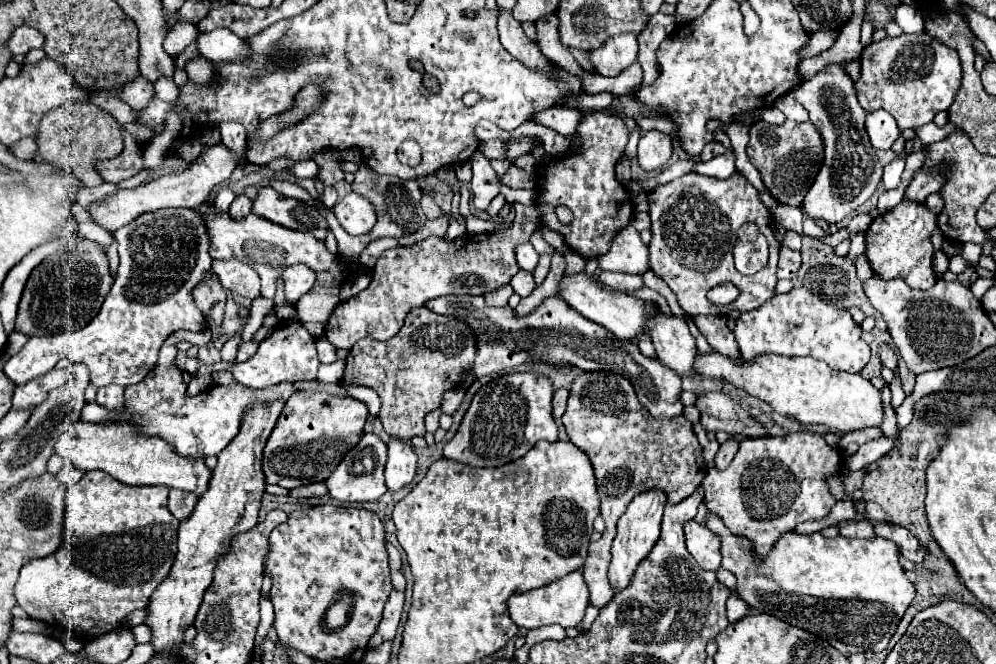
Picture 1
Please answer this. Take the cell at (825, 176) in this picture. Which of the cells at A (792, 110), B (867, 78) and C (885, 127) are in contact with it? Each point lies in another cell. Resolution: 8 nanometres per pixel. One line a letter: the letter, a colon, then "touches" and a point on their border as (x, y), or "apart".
A: touches (801, 105)
B: touches (857, 98)
C: touches (867, 133)

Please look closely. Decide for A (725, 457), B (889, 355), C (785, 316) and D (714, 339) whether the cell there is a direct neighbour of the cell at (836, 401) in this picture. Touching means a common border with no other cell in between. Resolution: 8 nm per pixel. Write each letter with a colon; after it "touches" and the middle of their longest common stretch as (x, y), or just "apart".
A: apart
B: apart
C: touches (800, 356)
D: touches (726, 354)

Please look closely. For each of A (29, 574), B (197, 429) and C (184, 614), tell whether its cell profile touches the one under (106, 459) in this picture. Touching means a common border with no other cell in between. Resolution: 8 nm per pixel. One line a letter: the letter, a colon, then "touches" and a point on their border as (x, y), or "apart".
A: touches (127, 483)
B: touches (170, 444)
C: touches (208, 483)

